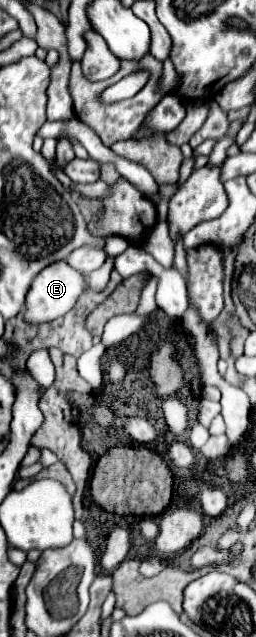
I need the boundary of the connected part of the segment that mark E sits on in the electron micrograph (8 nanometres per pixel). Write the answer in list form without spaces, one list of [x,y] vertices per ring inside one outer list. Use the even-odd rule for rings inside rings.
[[[55,261],[51,265],[47,265],[31,283],[31,289],[27,293],[25,299],[25,311],[23,311],[23,319],[27,325],[41,325],[41,323],[49,323],[57,317],[63,317],[67,311],[71,311],[81,295],[81,291],[85,289],[85,281],[83,275],[75,269],[71,269],[65,261]]]

